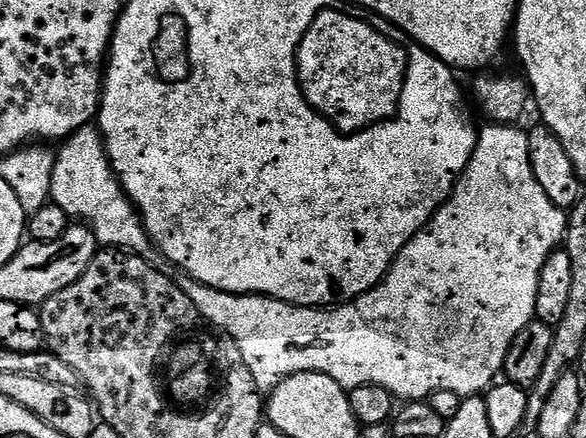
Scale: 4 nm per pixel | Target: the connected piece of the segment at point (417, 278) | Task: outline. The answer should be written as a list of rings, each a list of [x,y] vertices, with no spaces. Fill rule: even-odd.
[[[486,124],[478,131],[478,143],[470,157],[466,170],[459,176],[454,190],[450,193],[446,203],[430,218],[420,233],[406,245],[390,265],[390,270],[382,277],[381,282],[368,292],[345,304],[335,305],[333,308],[315,308],[312,306],[293,306],[275,298],[267,298],[261,294],[229,294],[216,288],[208,288],[208,284],[200,284],[195,278],[182,276],[177,279],[178,286],[200,308],[200,312],[210,322],[211,327],[217,328],[234,341],[240,348],[242,359],[247,368],[252,372],[259,391],[269,392],[288,376],[300,372],[317,372],[327,374],[336,380],[344,389],[360,388],[360,384],[376,384],[384,388],[395,399],[406,402],[420,402],[429,399],[431,394],[440,392],[456,392],[463,398],[472,398],[481,395],[490,389],[492,383],[503,373],[508,356],[508,348],[512,340],[516,340],[518,333],[535,321],[534,309],[536,308],[536,288],[540,284],[540,268],[548,260],[548,256],[563,245],[566,236],[567,211],[556,208],[552,200],[536,184],[536,176],[532,172],[532,164],[528,156],[529,133],[514,124]]]

